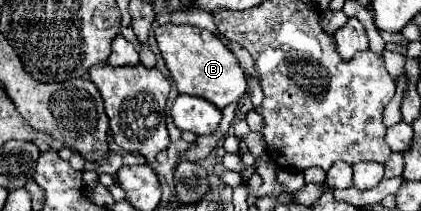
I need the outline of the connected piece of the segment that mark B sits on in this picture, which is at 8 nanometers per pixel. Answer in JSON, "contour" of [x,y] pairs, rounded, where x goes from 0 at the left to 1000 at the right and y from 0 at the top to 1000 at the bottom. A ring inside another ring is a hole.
{"contour":[[[382,118],[368,137],[368,185],[428,445],[482,460],[515,517],[582,450],[587,384],[563,270],[501,147],[458,118]]]}

